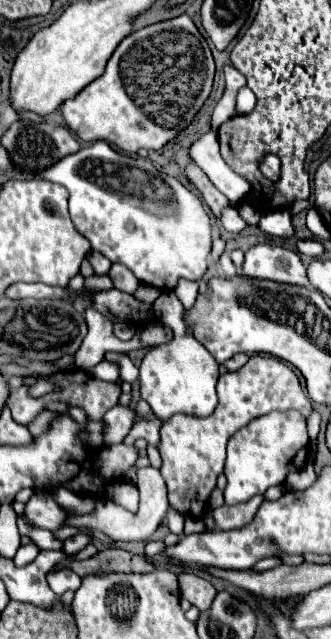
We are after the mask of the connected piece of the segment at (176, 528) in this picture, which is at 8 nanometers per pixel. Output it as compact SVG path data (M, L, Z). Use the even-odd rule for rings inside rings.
M173 510L167 512L167 526L169 526L169 530L173 534L183 534L183 520L185 520L185 516L181 516L181 514L173 512Z

